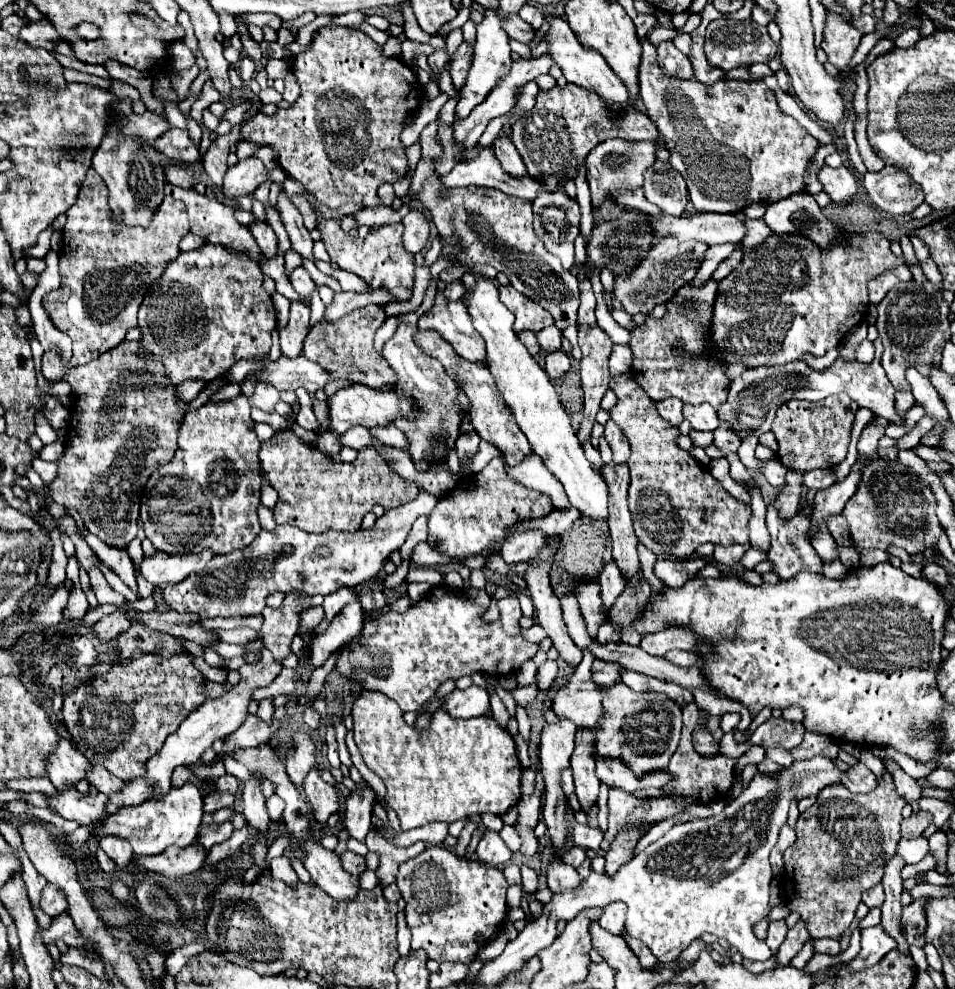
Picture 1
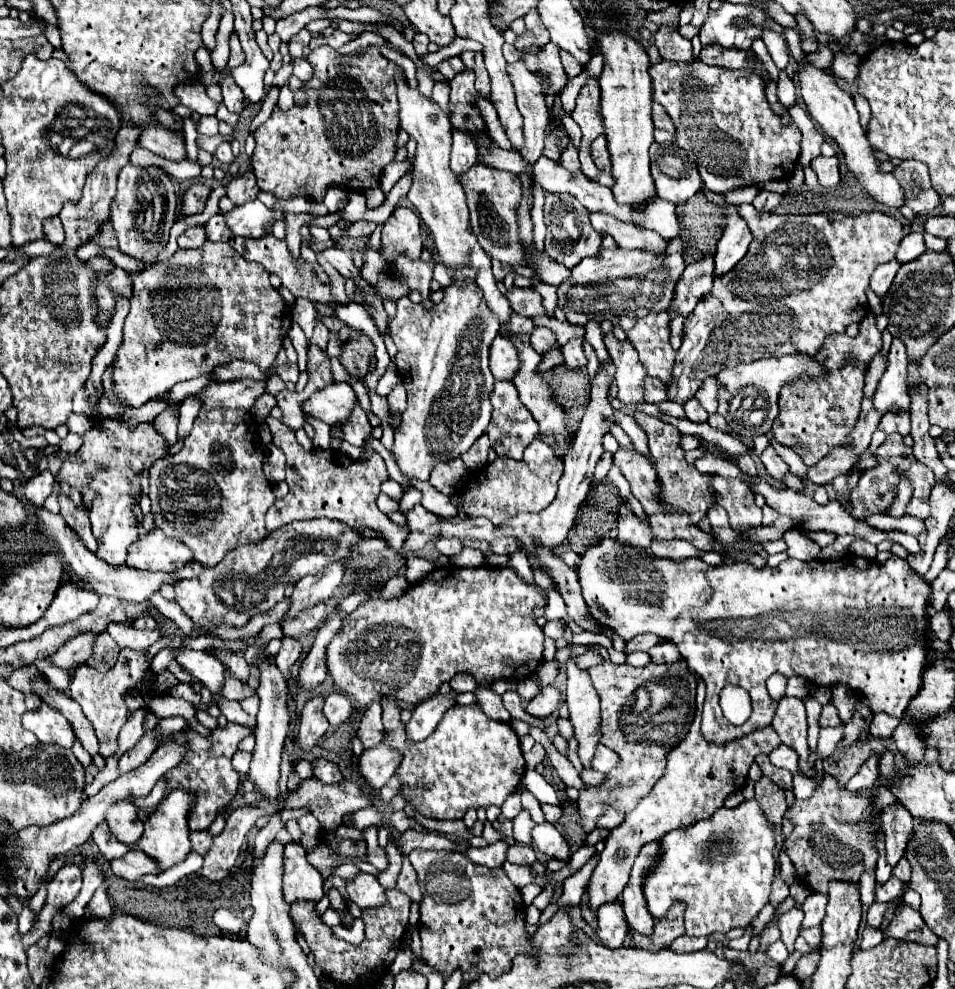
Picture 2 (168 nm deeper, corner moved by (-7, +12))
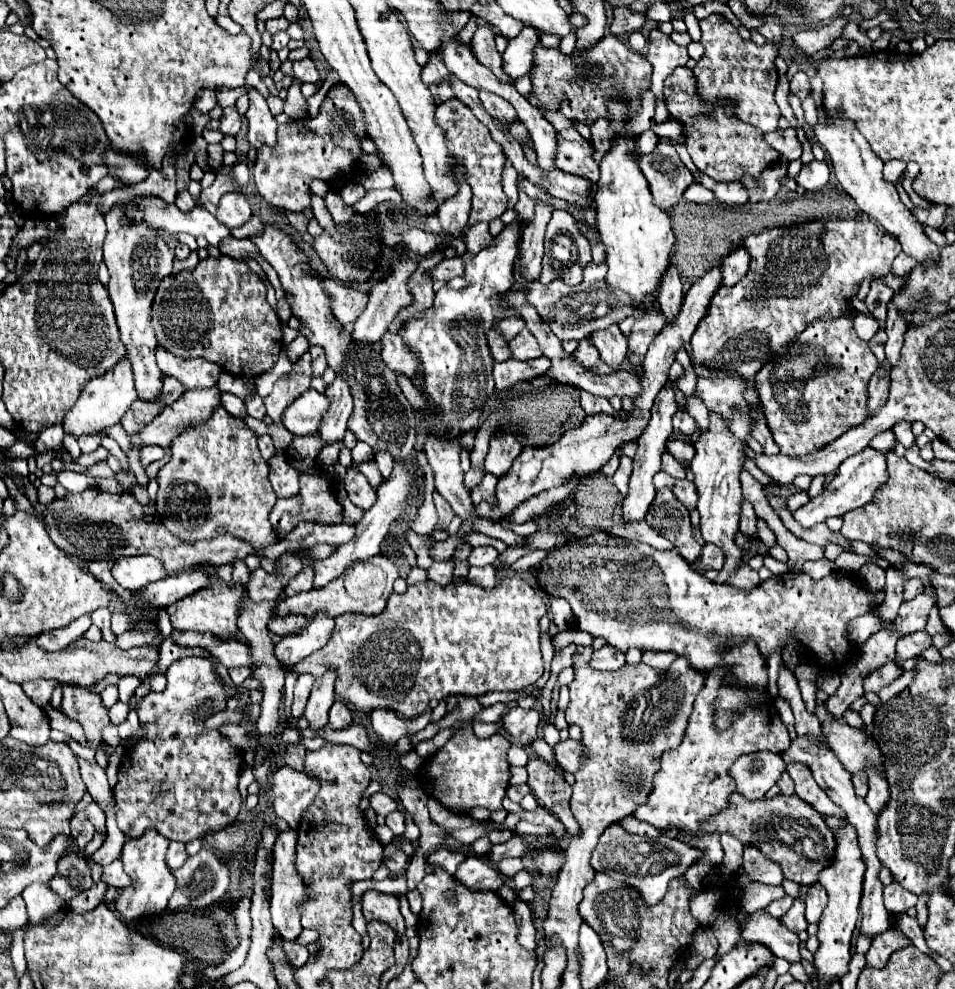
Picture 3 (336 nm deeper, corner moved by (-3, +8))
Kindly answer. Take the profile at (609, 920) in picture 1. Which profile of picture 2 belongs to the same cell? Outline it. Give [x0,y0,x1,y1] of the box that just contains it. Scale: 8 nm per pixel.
[594,903,628,949]

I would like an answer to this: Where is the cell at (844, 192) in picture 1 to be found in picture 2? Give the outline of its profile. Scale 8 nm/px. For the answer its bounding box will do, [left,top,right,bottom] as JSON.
[810,157,840,187]

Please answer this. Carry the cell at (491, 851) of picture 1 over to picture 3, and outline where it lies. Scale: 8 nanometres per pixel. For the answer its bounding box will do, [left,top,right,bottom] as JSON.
[456,855,506,889]

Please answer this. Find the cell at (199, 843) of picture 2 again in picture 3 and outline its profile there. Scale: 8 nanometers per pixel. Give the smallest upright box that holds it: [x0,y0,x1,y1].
[168,841,188,871]

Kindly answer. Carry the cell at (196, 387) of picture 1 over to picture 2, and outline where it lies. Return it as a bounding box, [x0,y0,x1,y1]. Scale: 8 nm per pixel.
[154,409,178,445]

